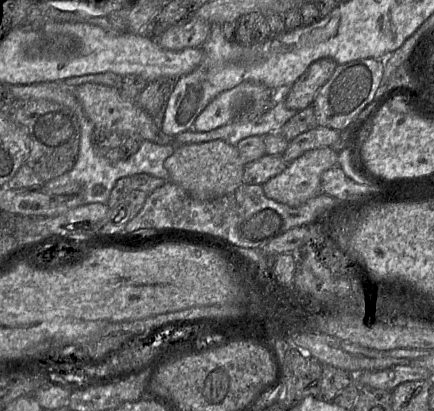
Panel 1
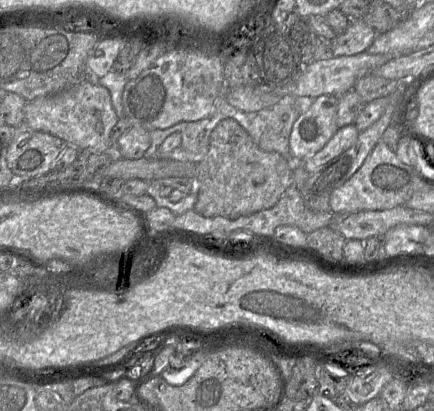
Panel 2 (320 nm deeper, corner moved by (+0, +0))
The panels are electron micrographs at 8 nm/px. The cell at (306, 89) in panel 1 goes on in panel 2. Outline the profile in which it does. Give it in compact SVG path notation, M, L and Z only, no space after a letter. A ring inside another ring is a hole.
M363 19L351 21L348 28L337 35L331 45L334 57L352 56L367 51L377 33Z

